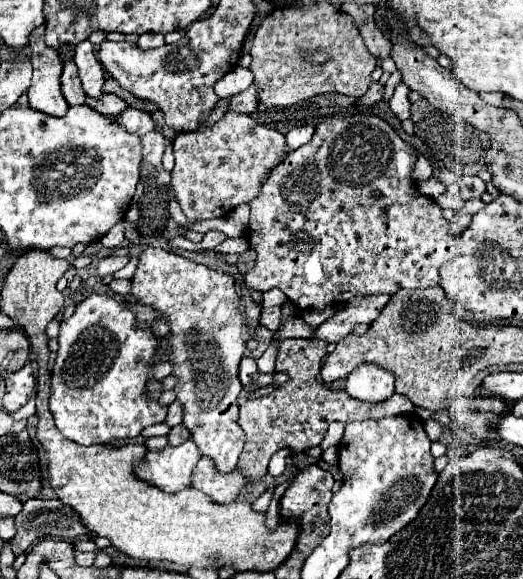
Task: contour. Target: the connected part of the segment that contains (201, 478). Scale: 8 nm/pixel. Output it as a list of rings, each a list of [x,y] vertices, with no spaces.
[[[201,457],[193,469],[191,487],[203,491],[215,503],[233,503],[241,493],[241,489],[245,487],[245,477],[241,475],[239,469],[221,475],[215,471],[211,459]]]

